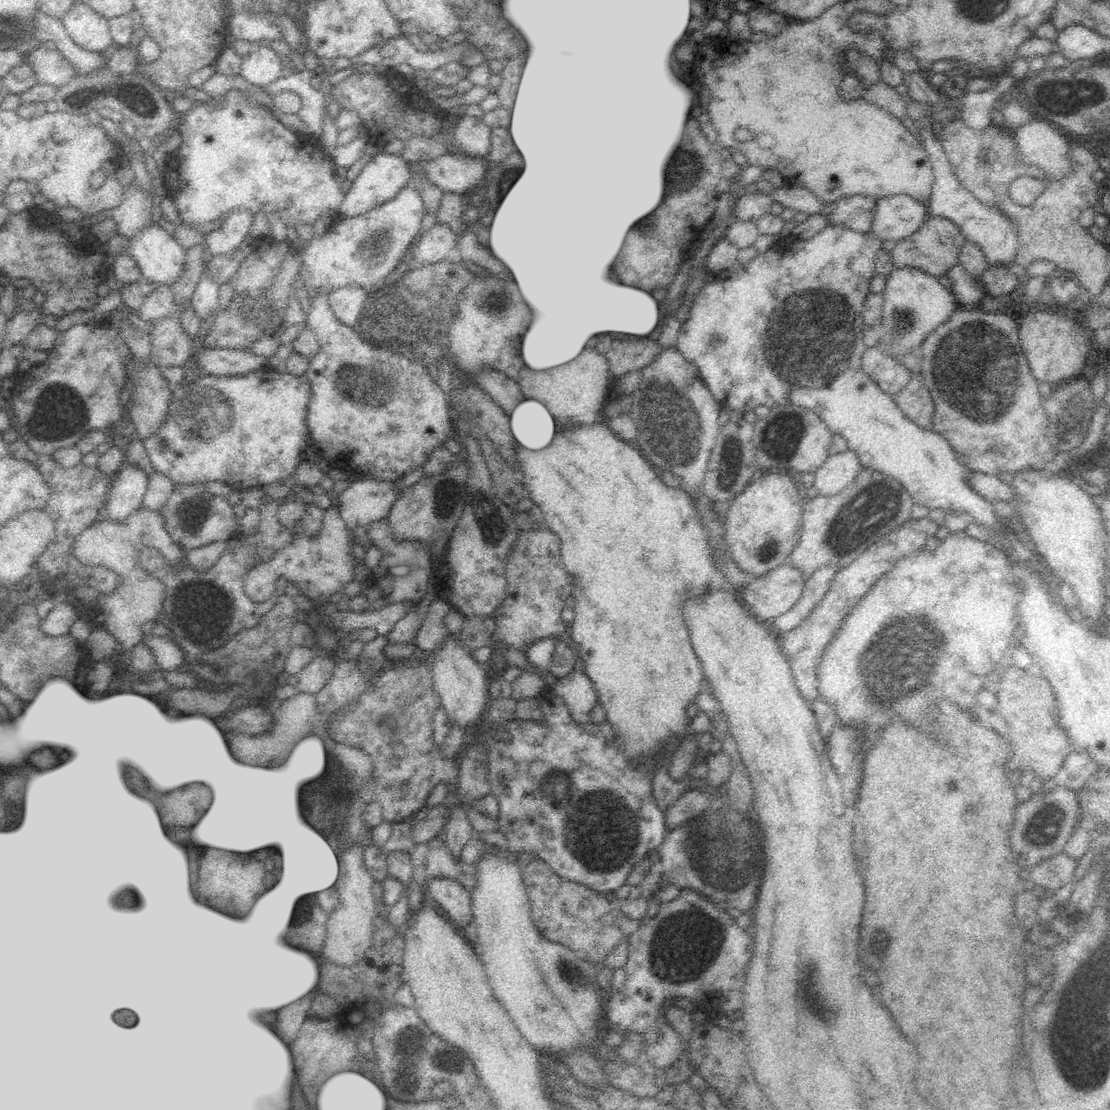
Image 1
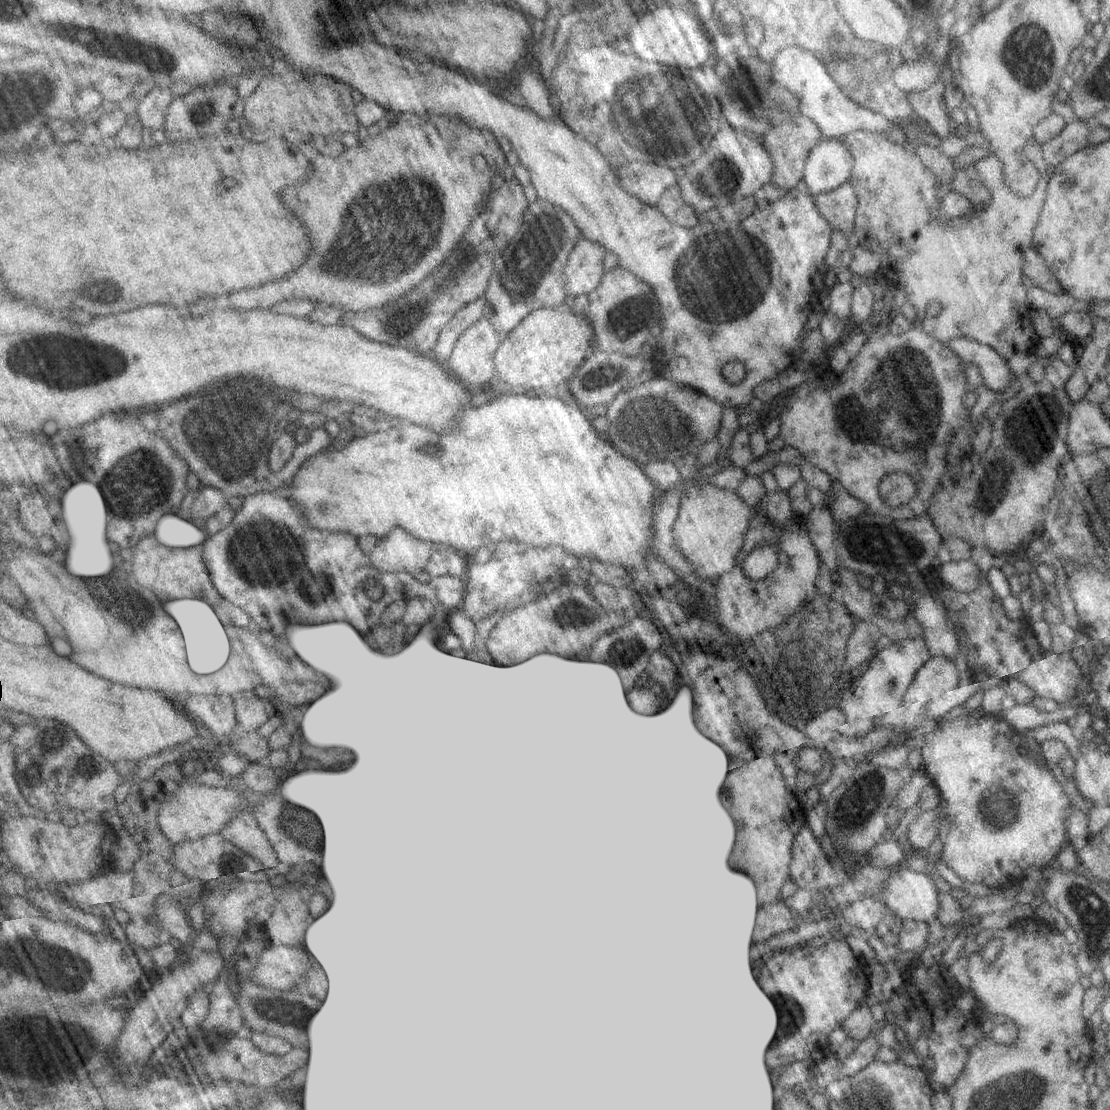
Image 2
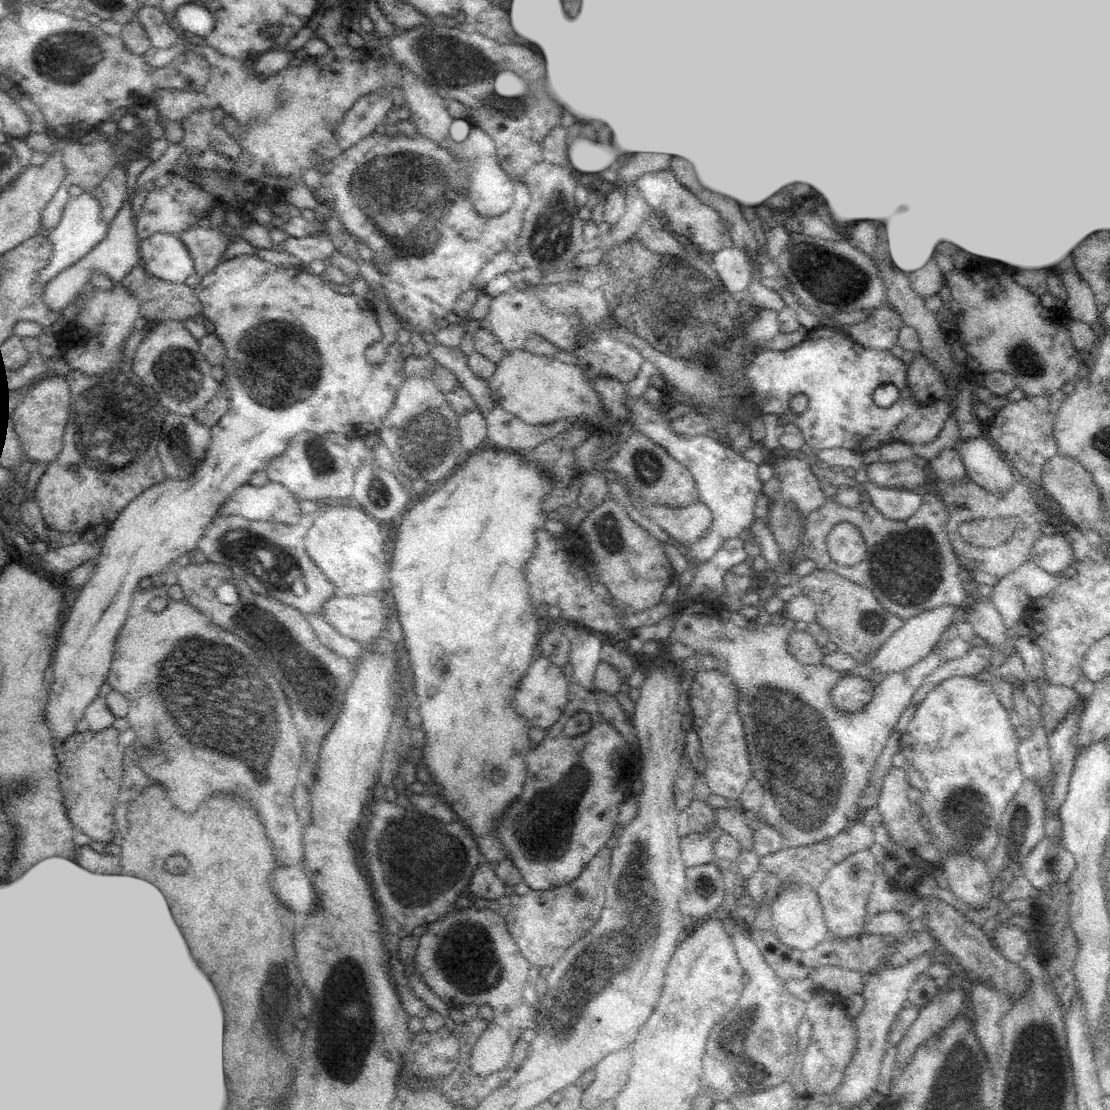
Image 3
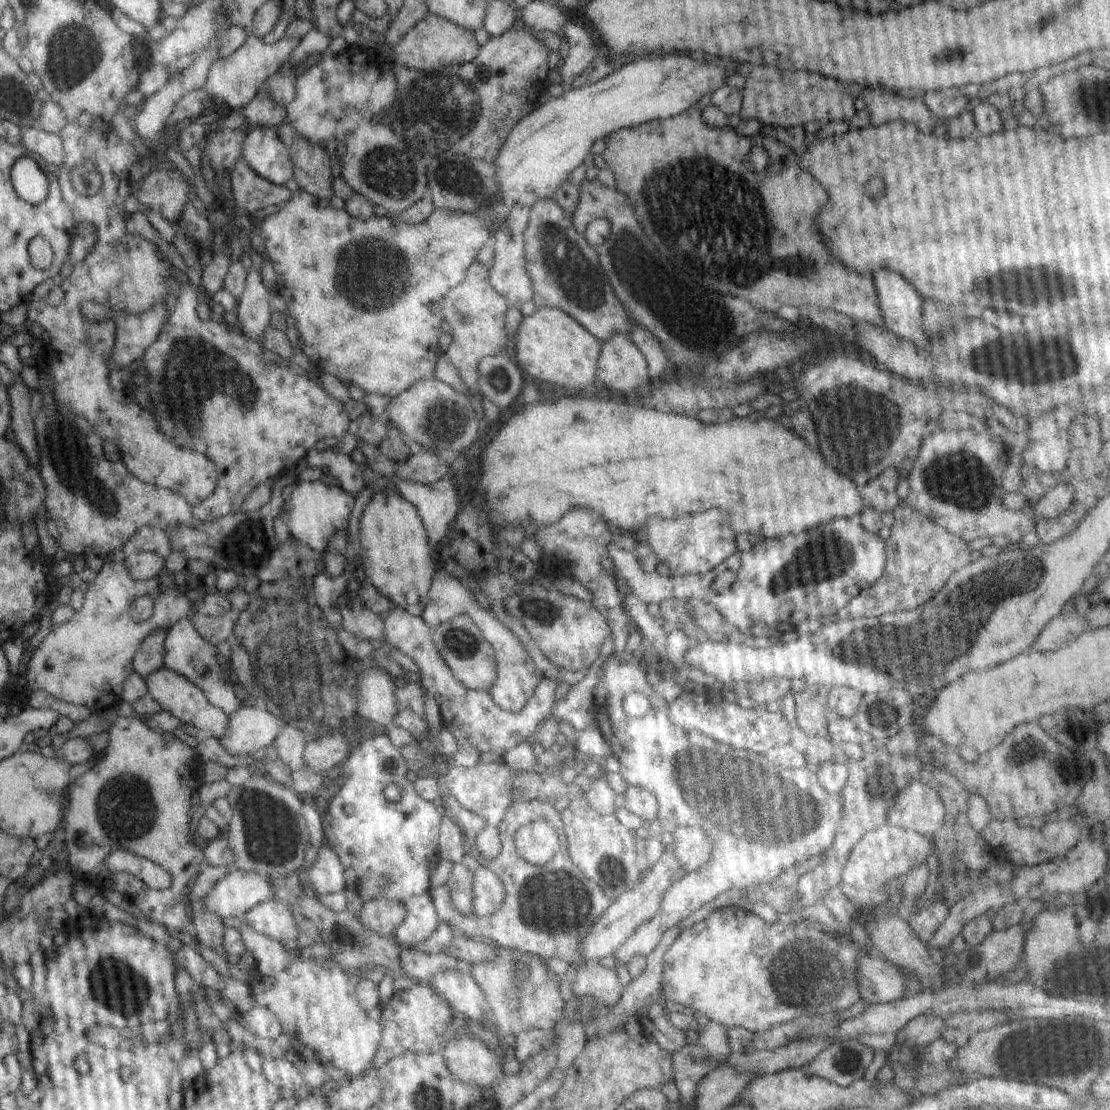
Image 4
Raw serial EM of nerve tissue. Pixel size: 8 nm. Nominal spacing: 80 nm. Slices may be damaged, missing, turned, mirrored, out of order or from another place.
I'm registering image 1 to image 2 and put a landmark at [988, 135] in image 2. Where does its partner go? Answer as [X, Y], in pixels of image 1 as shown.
[910, 52]

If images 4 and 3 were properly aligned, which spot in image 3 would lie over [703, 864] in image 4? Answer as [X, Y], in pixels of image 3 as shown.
[860, 713]

